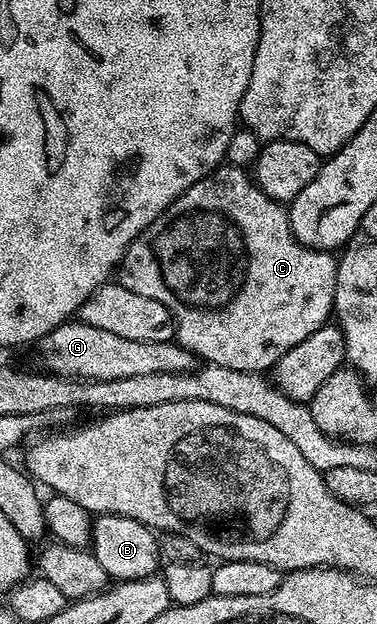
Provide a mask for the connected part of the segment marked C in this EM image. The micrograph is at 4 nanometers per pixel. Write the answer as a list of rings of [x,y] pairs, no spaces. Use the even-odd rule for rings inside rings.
[[[220,165],[217,170],[209,172],[201,181],[189,185],[177,201],[173,201],[159,216],[145,228],[129,244],[123,254],[123,261],[117,275],[125,289],[133,289],[133,293],[141,293],[141,297],[153,297],[153,301],[161,301],[175,318],[175,339],[187,351],[192,351],[196,360],[204,364],[221,365],[225,369],[267,373],[274,368],[277,360],[293,345],[301,345],[309,333],[317,333],[317,329],[328,326],[335,310],[335,282],[337,281],[337,259],[330,251],[318,251],[306,247],[296,241],[287,216],[288,208],[270,197],[259,188],[254,178],[242,167]]]

